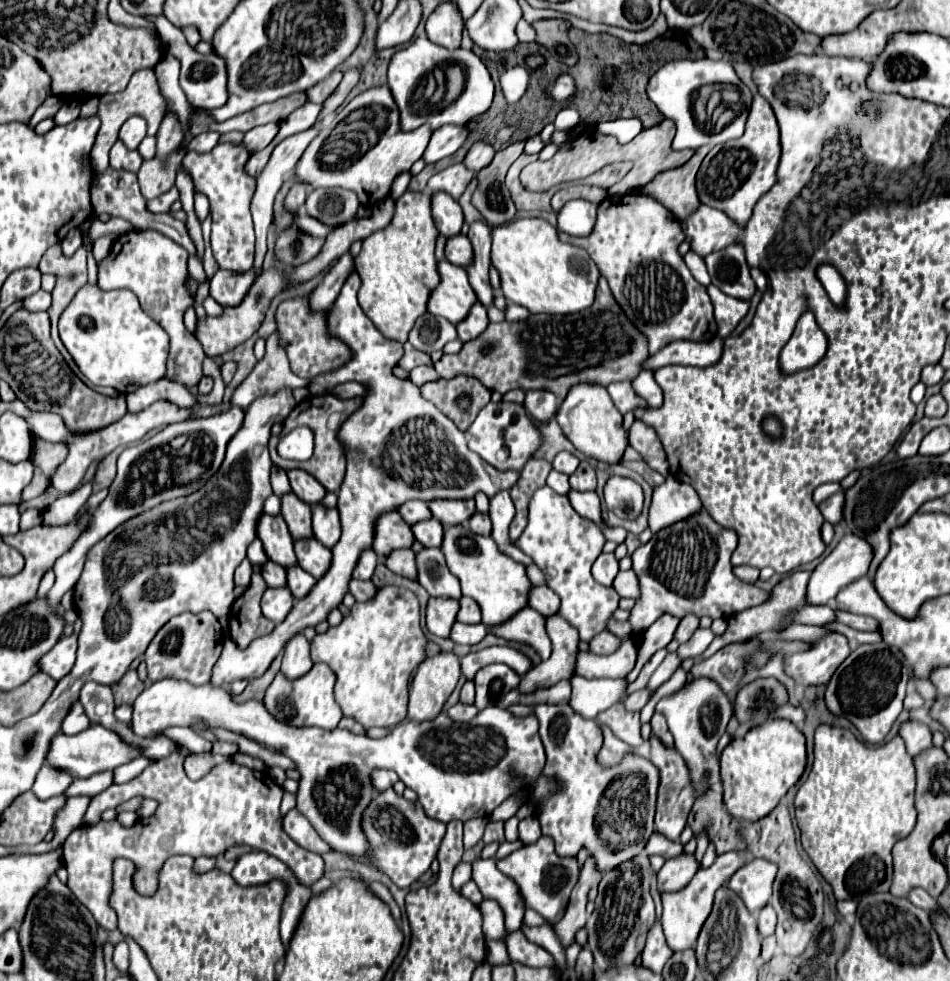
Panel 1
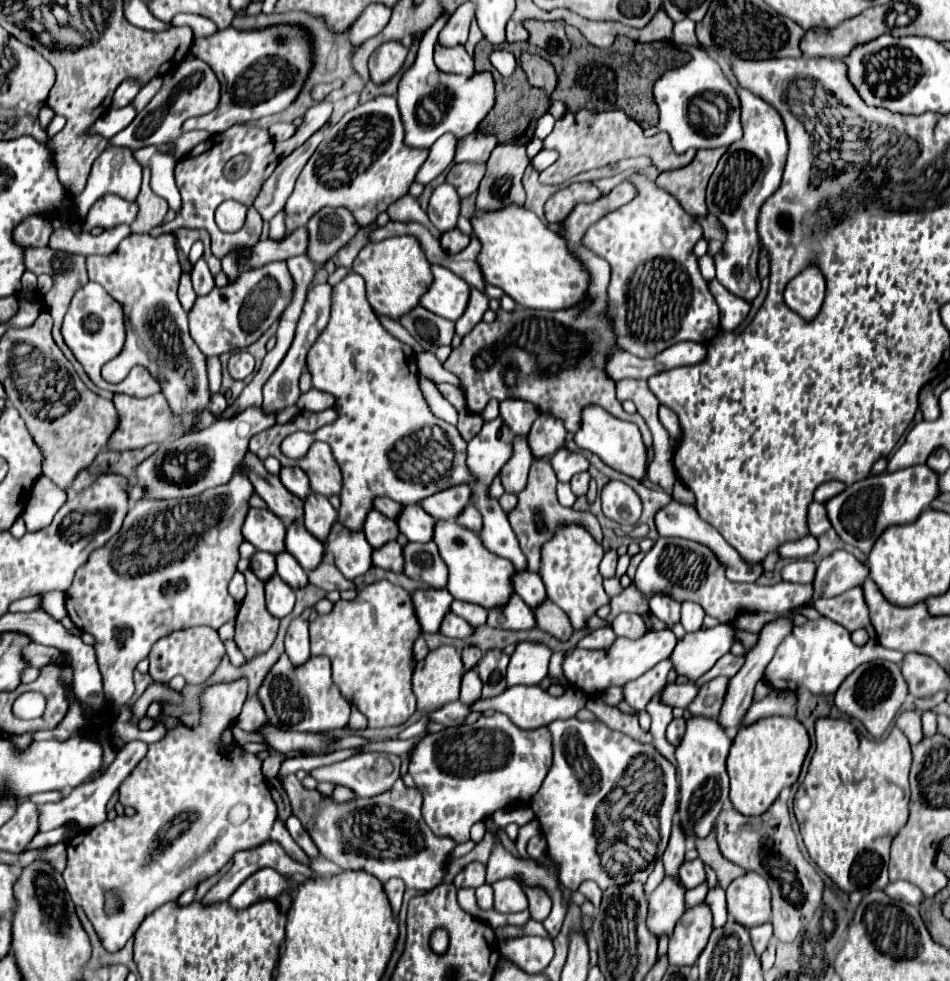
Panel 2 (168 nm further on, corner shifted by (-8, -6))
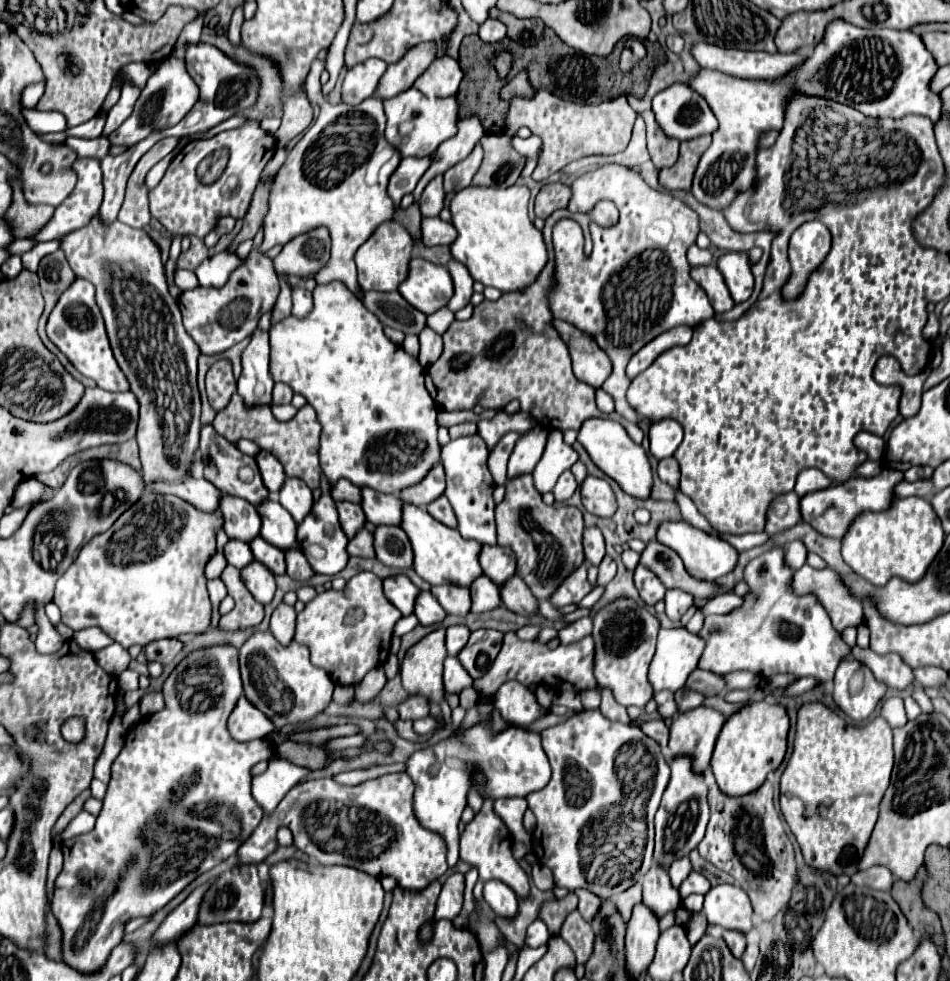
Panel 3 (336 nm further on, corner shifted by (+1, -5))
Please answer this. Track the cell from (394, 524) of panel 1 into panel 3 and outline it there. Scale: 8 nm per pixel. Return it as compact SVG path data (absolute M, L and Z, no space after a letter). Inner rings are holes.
M335 503L335 505L337 505L337 515L339 515L339 523L343 527L343 533L351 539L357 533L357 529L363 527L365 515L363 515L361 507L355 503Z

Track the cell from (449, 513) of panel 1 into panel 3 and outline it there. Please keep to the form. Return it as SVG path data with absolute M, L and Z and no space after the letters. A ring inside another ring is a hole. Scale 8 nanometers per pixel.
M435 465L427 477L421 479L421 483L415 483L415 487L407 487L399 493L399 499L417 507L425 507L439 495L443 495L445 489L445 477L443 477L443 467Z

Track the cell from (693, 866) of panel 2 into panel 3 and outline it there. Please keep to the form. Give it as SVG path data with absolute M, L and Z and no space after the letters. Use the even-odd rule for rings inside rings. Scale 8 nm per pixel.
M693 871L693 873L683 881L679 893L681 893L681 897L685 899L685 897L691 895L691 893L701 893L701 895L705 895L709 889L711 889L711 883L709 883L701 873L695 873L695 871Z

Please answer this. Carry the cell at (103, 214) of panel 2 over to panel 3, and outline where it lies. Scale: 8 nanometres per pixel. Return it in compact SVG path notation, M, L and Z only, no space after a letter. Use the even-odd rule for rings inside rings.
M83 157L83 159L77 159L73 163L73 171L79 175L79 181L73 189L73 193L55 209L51 221L31 239L35 241L53 241L53 239L61 239L63 235L75 231L75 229L81 229L85 227L91 217L95 213L99 213L99 207L101 207L101 201L103 201L103 183L101 183L101 167L99 167L99 159L93 159L93 157Z

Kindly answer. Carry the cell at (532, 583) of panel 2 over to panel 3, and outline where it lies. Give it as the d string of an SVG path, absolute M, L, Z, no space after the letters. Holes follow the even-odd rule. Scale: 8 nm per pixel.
M481 545L479 563L483 573L497 585L515 575L515 553L501 545Z

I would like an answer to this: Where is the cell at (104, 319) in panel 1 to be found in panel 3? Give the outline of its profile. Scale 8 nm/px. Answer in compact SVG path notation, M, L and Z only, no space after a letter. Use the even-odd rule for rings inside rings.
M75 277L71 287L67 291L63 291L63 295L59 297L59 303L55 305L55 309L49 315L47 337L83 375L95 379L101 389L127 391L127 379L111 353L109 339L105 333L105 323L103 323L97 303L95 303L95 287L87 279Z

